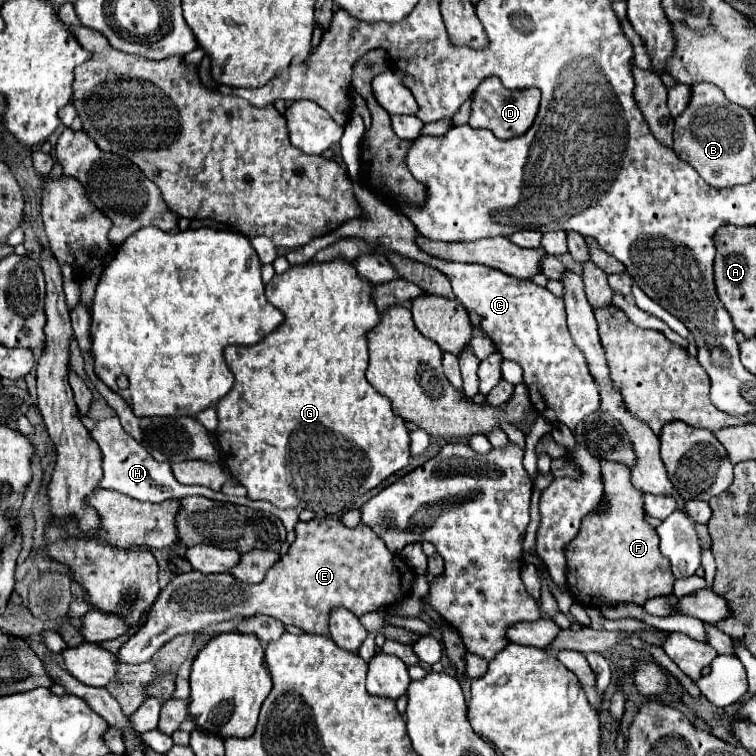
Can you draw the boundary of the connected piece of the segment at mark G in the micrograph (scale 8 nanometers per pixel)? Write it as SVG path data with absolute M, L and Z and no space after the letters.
M333 259L333 261L325 261L325 263L315 263L309 261L305 265L295 265L289 267L285 273L275 275L267 285L265 285L265 297L267 301L277 307L283 315L285 321L279 329L275 329L273 333L269 333L263 341L249 345L249 347L239 347L239 345L231 345L225 349L225 361L229 365L229 369L235 375L235 383L233 389L217 403L217 415L219 415L219 429L217 429L217 441L225 459L225 465L229 467L231 475L247 489L247 497L249 499L263 499L273 503L275 507L287 509L287 507L303 507L303 509L311 509L315 513L325 513L325 515L337 515L343 513L357 497L361 497L363 493L375 489L377 485L381 485L389 475L397 473L399 469L409 465L411 453L409 453L409 431L405 427L405 421L401 417L397 417L391 409L391 403L377 393L369 381L365 379L365 369L367 369L367 333L371 329L375 329L375 325L381 321L381 313L375 307L373 301L373 285L371 281L363 279L357 271L353 263L347 263L343 259Z

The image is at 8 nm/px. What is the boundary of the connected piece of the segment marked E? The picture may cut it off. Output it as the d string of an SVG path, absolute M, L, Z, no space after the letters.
M315 517L311 521L299 521L297 539L291 543L285 557L271 567L267 577L261 583L245 583L233 577L231 573L217 573L217 575L203 575L199 571L183 573L171 579L171 583L161 591L159 599L155 601L147 623L137 629L137 633L119 649L117 657L121 663L143 663L151 659L151 655L181 633L201 633L203 629L229 621L229 619L247 619L255 615L269 615L279 619L285 625L295 625L305 633L329 635L329 613L337 607L349 609L353 615L361 617L371 611L379 611L385 605L393 605L403 601L415 581L415 573L407 567L407 563L397 555L391 553L385 543L371 531L367 525L359 523L355 529L345 527L339 517Z

